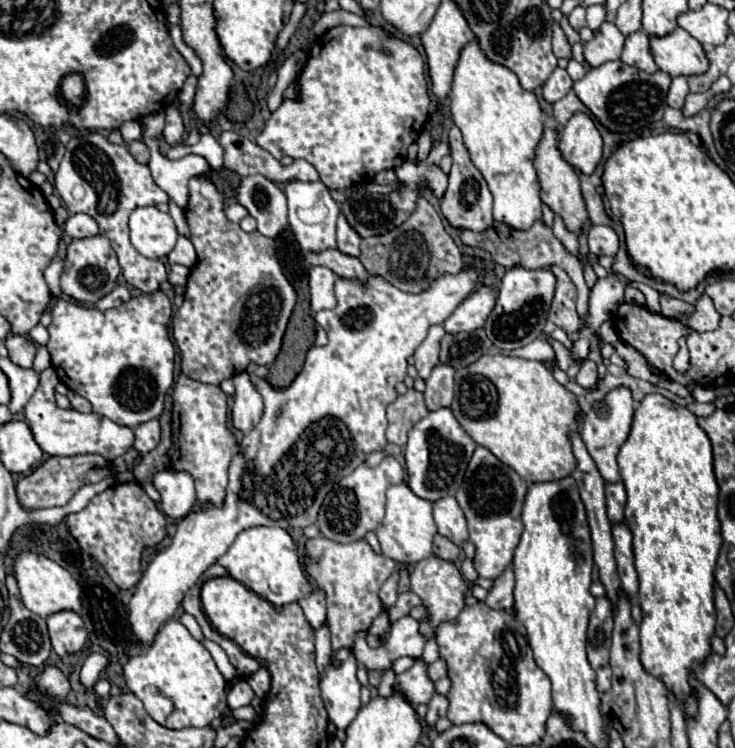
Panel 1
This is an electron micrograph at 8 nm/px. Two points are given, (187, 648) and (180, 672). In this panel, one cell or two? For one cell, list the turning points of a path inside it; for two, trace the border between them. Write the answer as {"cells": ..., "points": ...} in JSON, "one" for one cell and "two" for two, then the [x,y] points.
{"cells":"one","points":[[183,660]]}

